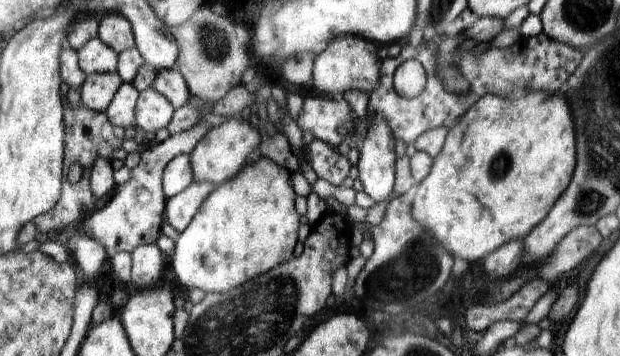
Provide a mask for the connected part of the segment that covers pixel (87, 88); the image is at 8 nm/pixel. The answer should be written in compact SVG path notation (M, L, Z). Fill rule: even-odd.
M116 71L87 74L80 88L82 104L99 113L105 112L122 83Z

